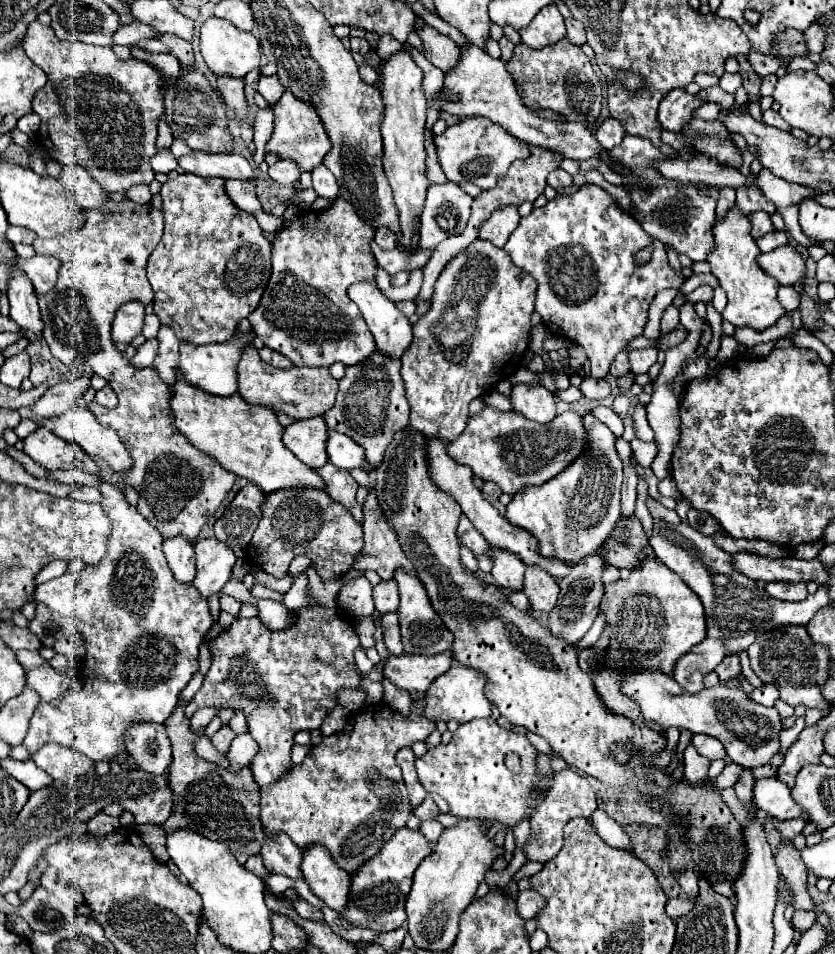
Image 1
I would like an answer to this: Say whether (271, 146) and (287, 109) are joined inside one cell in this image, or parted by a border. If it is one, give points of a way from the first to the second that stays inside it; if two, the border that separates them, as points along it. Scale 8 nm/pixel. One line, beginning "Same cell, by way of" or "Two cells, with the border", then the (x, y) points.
Same cell, by way of (284, 127)

